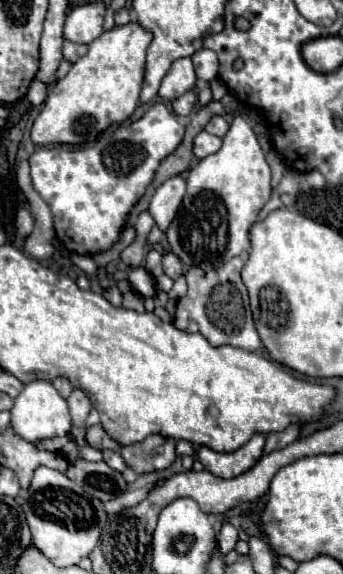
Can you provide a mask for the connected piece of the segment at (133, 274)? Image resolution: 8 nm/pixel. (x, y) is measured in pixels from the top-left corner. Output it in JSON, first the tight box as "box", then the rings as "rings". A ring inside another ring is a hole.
{"box":[128,268,156,298],"rings":[[[130,268],[128,272],[128,280],[130,284],[134,286],[134,290],[142,296],[142,298],[148,298],[148,296],[154,296],[156,294],[156,288],[154,288],[154,278],[142,268]]]}

